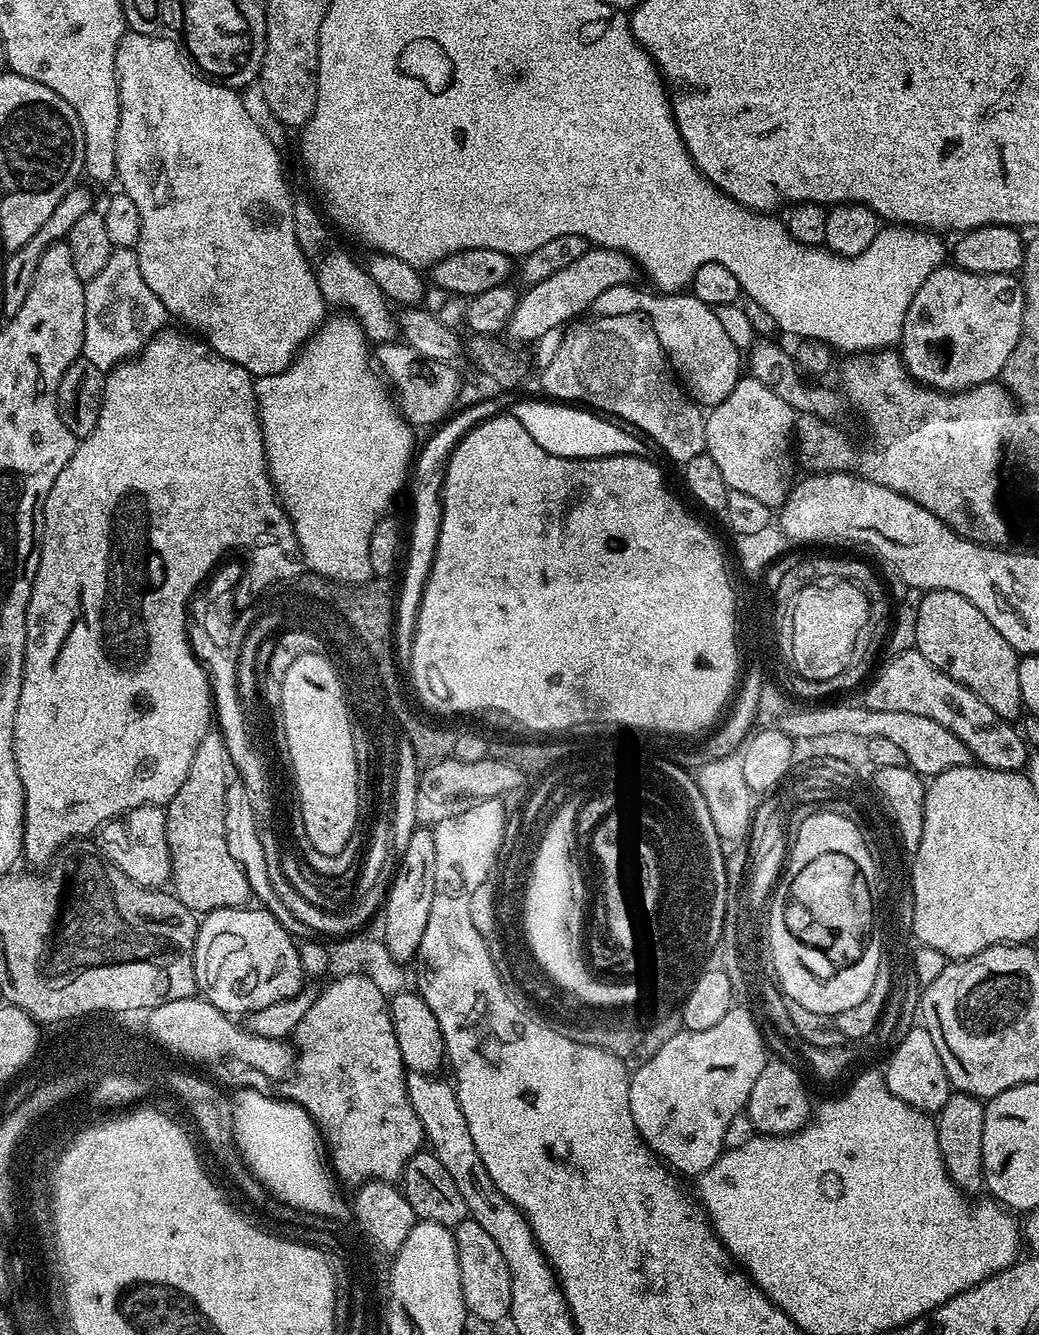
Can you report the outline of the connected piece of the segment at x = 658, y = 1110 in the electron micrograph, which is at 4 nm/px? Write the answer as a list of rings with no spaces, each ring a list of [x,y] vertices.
[[[732,1007],[726,1018],[722,1018],[718,1026],[710,1026],[710,1030],[677,1031],[668,1042],[661,1044],[648,1062],[631,1073],[628,1081],[630,1114],[634,1114],[638,1134],[669,1169],[685,1172],[689,1178],[700,1176],[710,1170],[710,1166],[718,1162],[721,1152],[725,1151],[726,1126],[730,1126],[732,1119],[747,1109],[750,1090],[754,1090],[754,1082],[758,1082],[758,1074],[762,1074],[769,1059],[754,1018],[742,1007]]]

